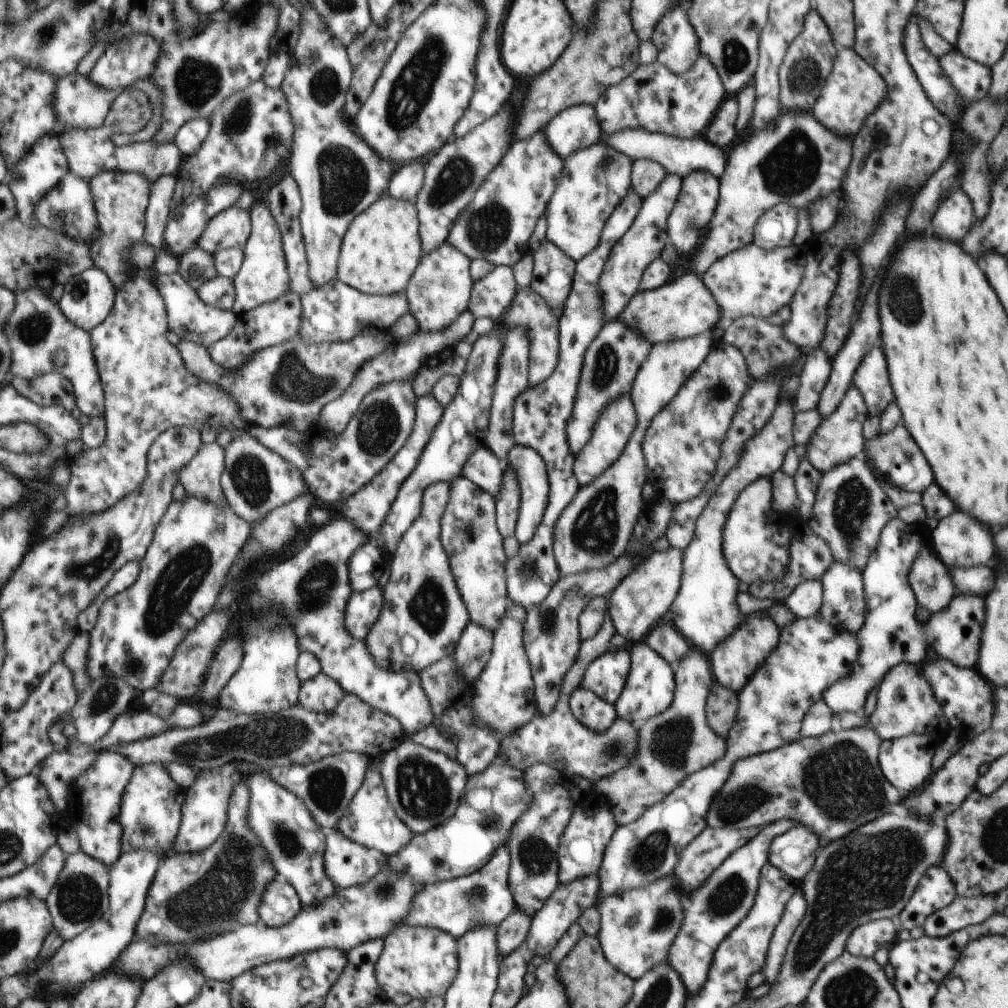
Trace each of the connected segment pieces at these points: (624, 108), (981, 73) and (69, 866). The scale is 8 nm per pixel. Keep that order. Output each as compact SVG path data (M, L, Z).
M700 55L690 70L682 75L675 75L667 70L663 64L652 62L652 64L639 64L627 78L623 78L618 84L607 88L597 100L596 113L598 122L605 136L610 136L614 132L630 130L647 130L652 134L663 134L672 136L678 140L692 140L696 137L703 137L714 114L718 110L722 101L728 97L722 78L718 74L716 67L704 55Z
M956 48L940 58L940 66L964 102L984 100L984 96L988 96L992 82L990 67L966 58Z
M81 850L71 854L61 871L60 882L46 899L49 911L53 915L54 930L62 940L72 940L78 934L100 921L109 907L110 868L107 864L90 858Z

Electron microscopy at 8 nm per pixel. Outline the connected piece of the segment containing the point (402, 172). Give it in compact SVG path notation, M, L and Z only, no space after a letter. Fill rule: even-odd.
M411 161L397 168L388 184L387 194L415 203L425 177L425 163Z

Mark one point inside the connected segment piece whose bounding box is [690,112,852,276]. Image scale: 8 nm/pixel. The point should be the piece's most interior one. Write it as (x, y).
(794, 160)

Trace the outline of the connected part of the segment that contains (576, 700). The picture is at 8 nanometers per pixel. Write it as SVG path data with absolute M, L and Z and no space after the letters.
M579 684L570 693L570 710L582 726L598 734L612 726L617 717L615 705L602 700L595 692L584 690Z

